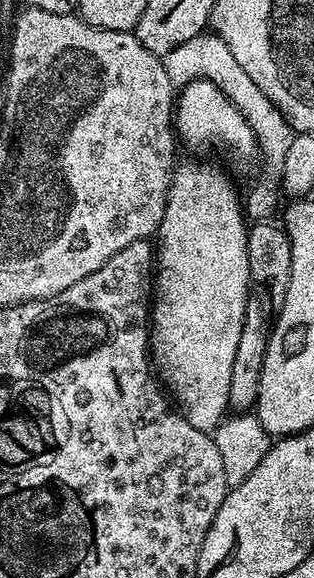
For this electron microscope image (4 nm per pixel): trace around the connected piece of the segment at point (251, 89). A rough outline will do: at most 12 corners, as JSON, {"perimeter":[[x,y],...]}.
{"perimeter":[[216,33],[162,63],[175,88],[211,81],[241,109],[266,175],[244,194],[254,222],[280,210],[296,133]]}

